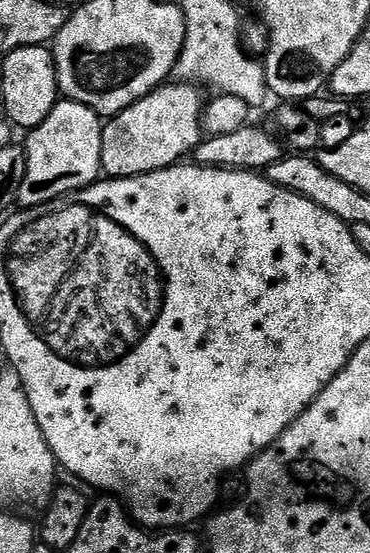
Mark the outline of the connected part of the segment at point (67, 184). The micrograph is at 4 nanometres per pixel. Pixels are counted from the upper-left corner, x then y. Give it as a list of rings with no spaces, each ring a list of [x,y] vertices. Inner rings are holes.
[[[59,100],[35,130],[25,135],[26,171],[20,180],[19,207],[38,206],[73,190],[83,190],[99,181],[102,174],[103,119],[79,102]]]

